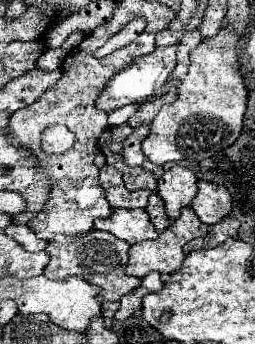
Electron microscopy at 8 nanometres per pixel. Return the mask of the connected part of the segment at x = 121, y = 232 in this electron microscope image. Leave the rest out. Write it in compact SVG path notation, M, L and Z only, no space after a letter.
M116 208L110 218L94 222L98 230L106 230L128 244L136 244L142 240L158 238L154 224L150 222L146 210L120 210Z

